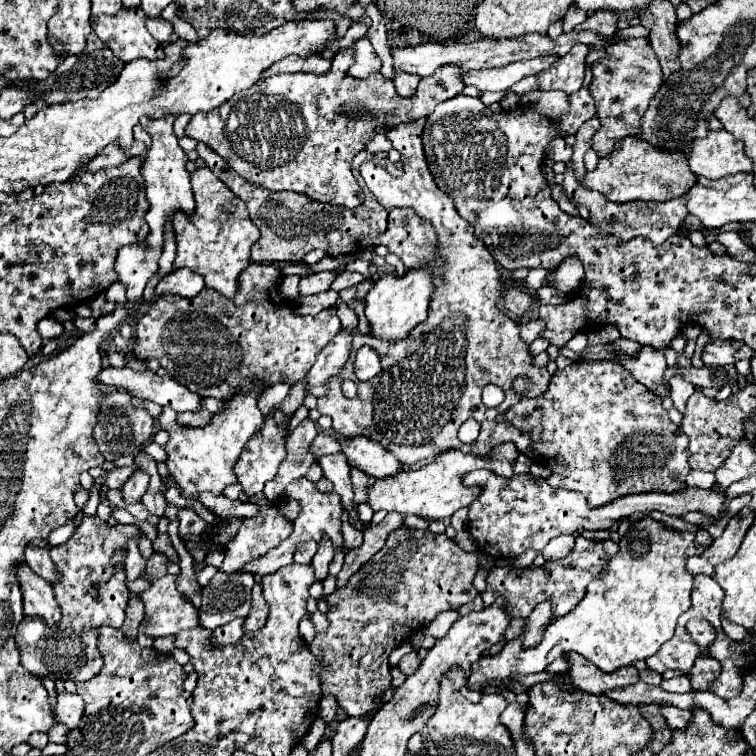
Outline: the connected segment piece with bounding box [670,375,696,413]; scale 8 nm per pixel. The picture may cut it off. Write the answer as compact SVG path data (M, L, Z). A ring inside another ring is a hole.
M674 375L672 379L670 379L670 397L672 397L672 401L674 401L674 407L678 409L678 411L682 411L684 413L684 405L686 405L686 399L694 393L694 385L692 383L688 383L684 377L680 377L680 375Z

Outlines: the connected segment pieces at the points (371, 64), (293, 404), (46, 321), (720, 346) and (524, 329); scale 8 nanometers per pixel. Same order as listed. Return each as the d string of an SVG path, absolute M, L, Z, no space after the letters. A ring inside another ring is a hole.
M362 37L356 43L356 57L354 57L354 65L348 69L348 75L358 77L358 79L366 79L372 73L380 71L380 57L374 53L374 47L370 45L370 41L366 37Z
M296 383L296 385L292 385L292 389L290 389L288 397L286 397L286 399L284 399L276 409L282 409L282 411L286 411L288 415L292 415L292 413L302 405L304 395L306 395L304 383Z
M44 317L44 319L38 323L38 333L40 333L40 337L42 337L44 341L62 335L62 331L64 331L62 323L58 323L58 321L52 319L52 317Z
M718 339L714 343L708 343L702 361L706 365L730 365L740 359L750 359L754 351L748 345L742 345L740 341L730 341L730 339Z
M532 321L532 323L521 324L519 326L520 336L522 340L528 344L532 343L534 339L540 337L540 331L542 331L542 323L540 321ZM527 339L527 340L526 340ZM530 339L532 339L530 341Z

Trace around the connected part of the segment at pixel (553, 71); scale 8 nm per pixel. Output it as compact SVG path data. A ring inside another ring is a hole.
M574 45L572 51L564 57L558 57L558 61L554 61L554 65L550 65L550 69L536 73L538 79L538 89L548 91L548 89L562 89L564 93L574 93L582 87L582 79L584 79L584 59L588 55L588 45Z

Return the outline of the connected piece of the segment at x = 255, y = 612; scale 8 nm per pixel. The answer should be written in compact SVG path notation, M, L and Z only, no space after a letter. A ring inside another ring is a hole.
M256 583L252 589L252 611L250 611L250 617L246 617L244 629L258 631L266 625L266 619L268 619L268 601L262 595L262 585Z

